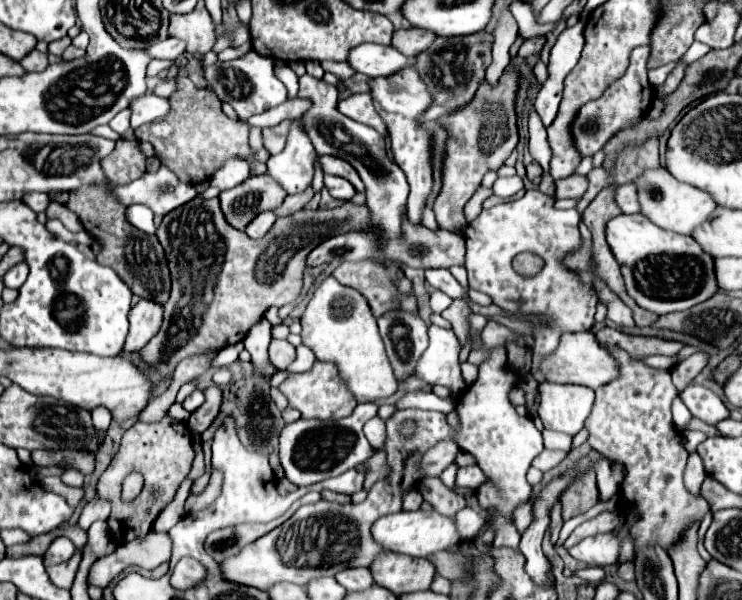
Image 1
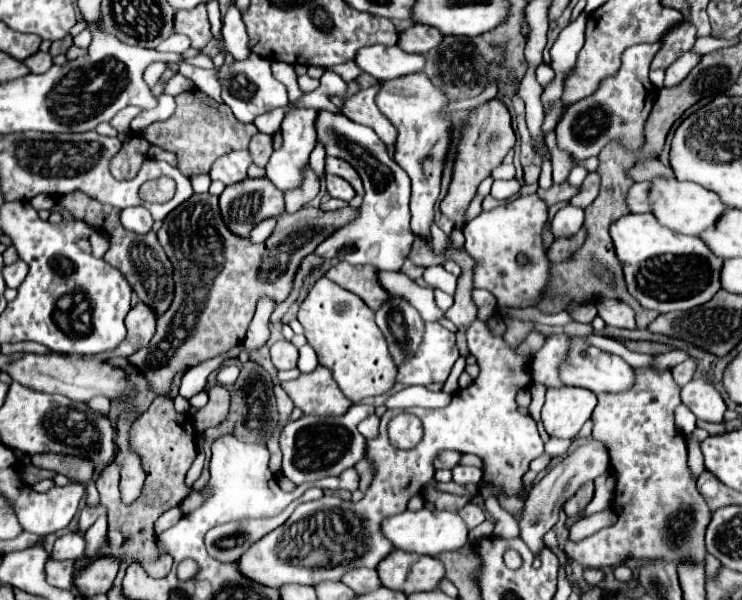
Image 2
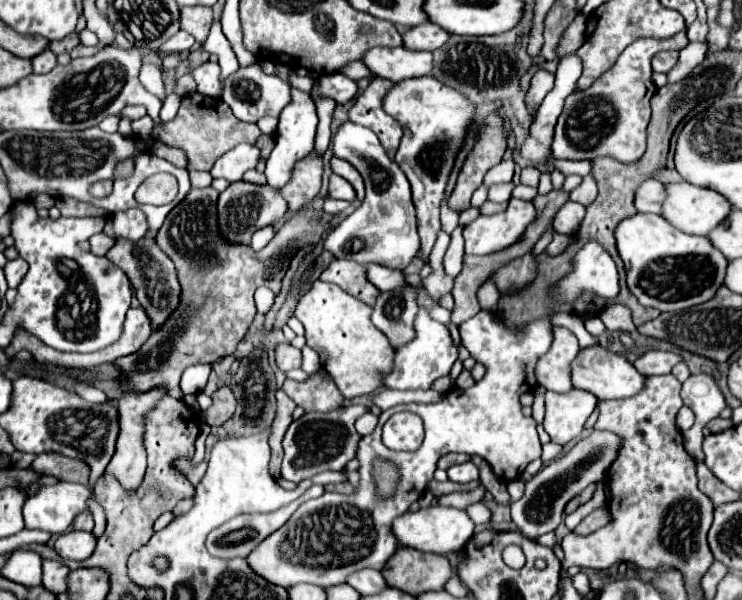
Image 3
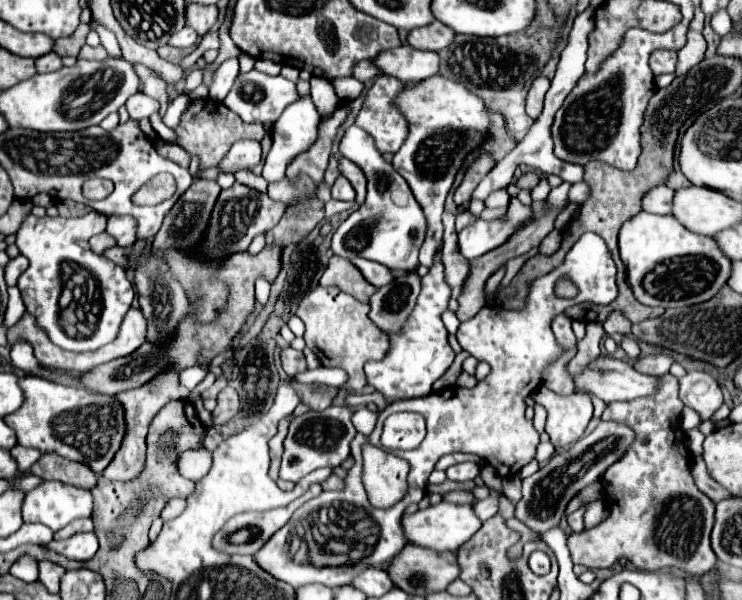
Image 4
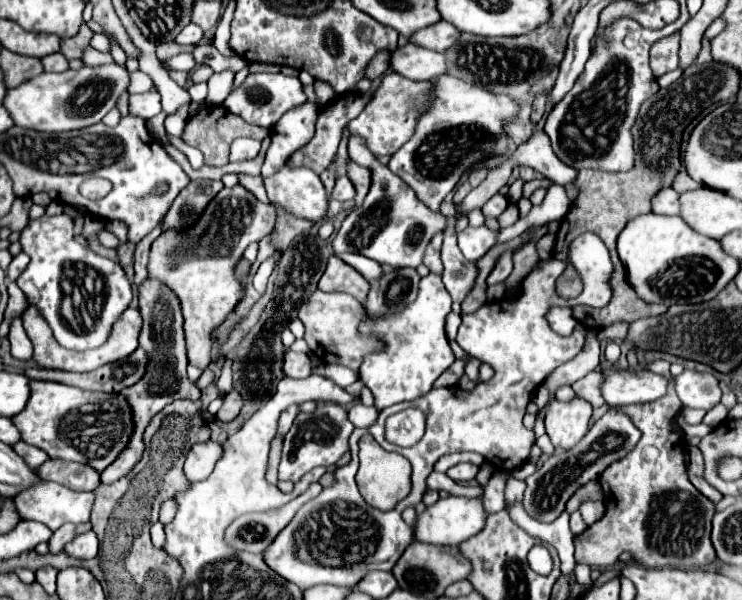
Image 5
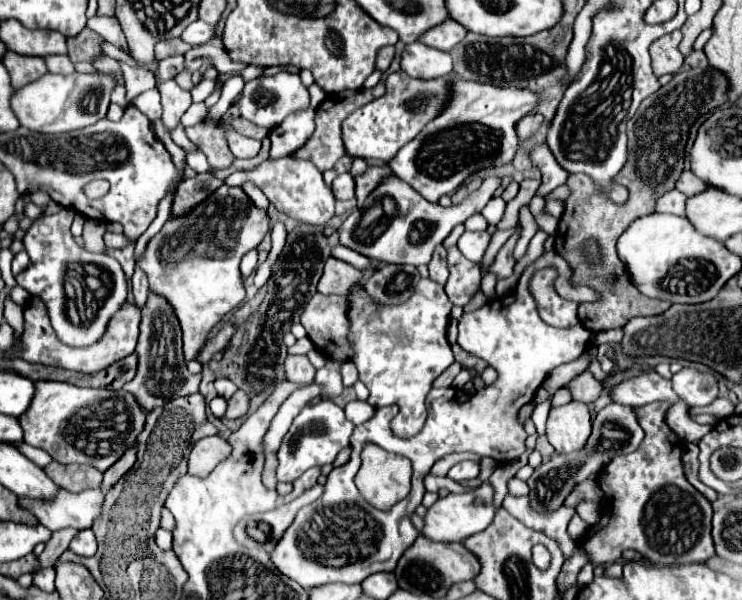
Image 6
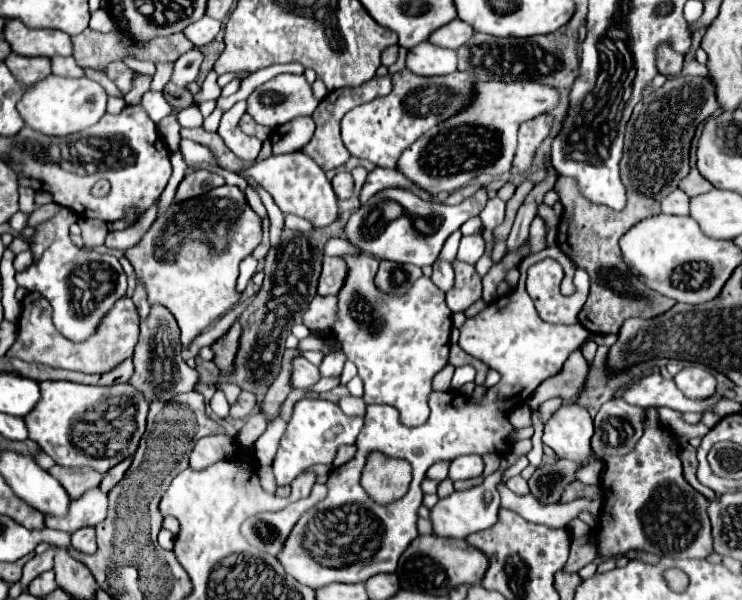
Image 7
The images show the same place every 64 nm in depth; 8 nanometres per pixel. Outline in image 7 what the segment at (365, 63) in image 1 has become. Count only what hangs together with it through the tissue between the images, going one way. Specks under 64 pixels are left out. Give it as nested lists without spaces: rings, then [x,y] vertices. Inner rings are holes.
[[[422,42],[408,50],[406,68],[418,76],[444,76],[456,70],[456,52]]]

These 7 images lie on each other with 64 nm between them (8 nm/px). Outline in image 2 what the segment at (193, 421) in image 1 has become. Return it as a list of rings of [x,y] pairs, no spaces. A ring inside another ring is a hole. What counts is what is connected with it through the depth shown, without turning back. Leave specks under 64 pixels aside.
[[[216,384],[208,390],[208,404],[192,414],[192,422],[196,432],[204,432],[210,426],[218,426],[230,408],[230,394],[224,386]]]

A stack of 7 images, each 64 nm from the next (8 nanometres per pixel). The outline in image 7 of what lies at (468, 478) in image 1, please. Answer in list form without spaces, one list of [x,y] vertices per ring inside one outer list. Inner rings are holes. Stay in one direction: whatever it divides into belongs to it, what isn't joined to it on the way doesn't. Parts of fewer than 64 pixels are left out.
[[[470,454],[470,456],[458,456],[456,460],[452,460],[450,464],[450,472],[448,478],[456,480],[468,480],[474,476],[482,476],[484,470],[484,462],[478,454]]]

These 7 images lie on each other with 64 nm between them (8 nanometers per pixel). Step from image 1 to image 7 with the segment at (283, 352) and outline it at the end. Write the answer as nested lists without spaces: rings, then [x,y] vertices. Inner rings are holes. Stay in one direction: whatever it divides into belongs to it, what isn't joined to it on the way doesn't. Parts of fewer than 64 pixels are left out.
[[[298,356],[292,360],[292,386],[294,388],[310,388],[320,380],[320,372],[314,364],[310,364],[304,356]]]

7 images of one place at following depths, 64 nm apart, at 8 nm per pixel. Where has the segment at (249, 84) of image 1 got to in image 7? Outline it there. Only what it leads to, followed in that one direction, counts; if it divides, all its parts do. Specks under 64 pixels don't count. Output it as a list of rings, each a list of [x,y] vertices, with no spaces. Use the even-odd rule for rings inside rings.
[[[278,74],[272,80],[264,82],[262,86],[254,88],[254,92],[248,96],[248,108],[246,112],[262,126],[276,128],[280,124],[286,124],[298,116],[312,116],[312,112],[318,106],[318,100],[312,96],[310,84],[304,80],[304,76],[296,74]]]

